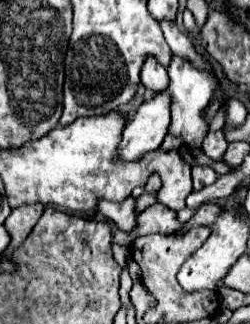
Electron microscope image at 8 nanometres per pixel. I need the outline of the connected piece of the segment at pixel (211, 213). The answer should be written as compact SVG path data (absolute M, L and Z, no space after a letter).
M204 204L204 206L200 206L200 210L196 210L196 214L184 224L184 228L182 228L180 232L176 232L176 234L186 234L190 228L196 228L196 226L212 226L220 212L222 212L220 206L216 206L216 204Z

